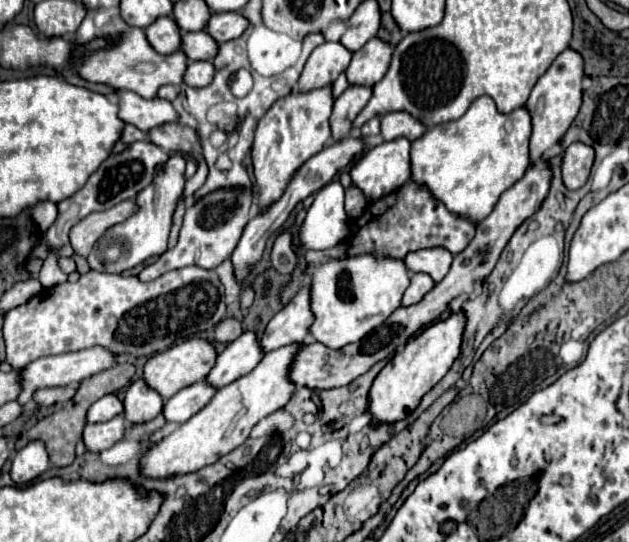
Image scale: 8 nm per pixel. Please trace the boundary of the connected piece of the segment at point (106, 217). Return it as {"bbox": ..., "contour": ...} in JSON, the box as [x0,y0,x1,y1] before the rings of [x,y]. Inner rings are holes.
{"bbox":[69,201,135,257],"contour":[[[123,201],[107,211],[91,213],[85,219],[81,219],[77,225],[73,225],[69,231],[69,243],[75,249],[75,253],[81,257],[87,257],[93,245],[97,243],[97,239],[105,233],[105,229],[109,229],[115,223],[125,221],[125,217],[129,217],[133,209],[135,209],[133,201]]]}

